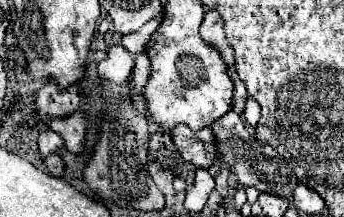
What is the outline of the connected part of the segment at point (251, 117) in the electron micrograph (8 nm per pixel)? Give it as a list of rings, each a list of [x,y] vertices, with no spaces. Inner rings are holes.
[[[250,96],[248,100],[246,100],[246,108],[244,108],[244,120],[248,122],[248,124],[256,124],[258,122],[258,118],[260,118],[260,106],[258,106],[258,102]]]

